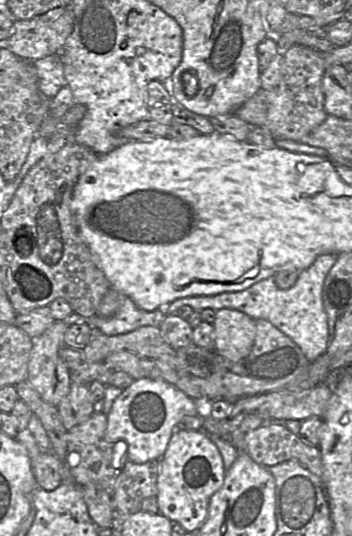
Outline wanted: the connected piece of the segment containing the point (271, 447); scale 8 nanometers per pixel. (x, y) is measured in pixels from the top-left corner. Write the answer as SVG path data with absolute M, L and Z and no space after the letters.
M265 420L262 426L247 432L244 452L264 467L296 459L317 477L323 477L319 447L308 445L280 421Z

